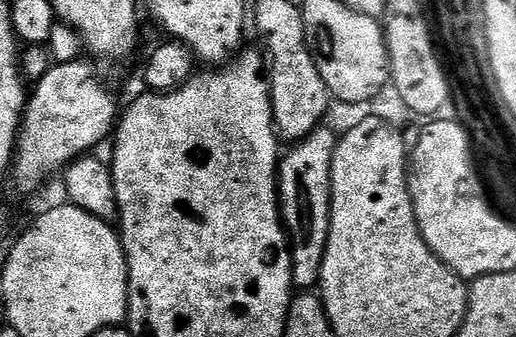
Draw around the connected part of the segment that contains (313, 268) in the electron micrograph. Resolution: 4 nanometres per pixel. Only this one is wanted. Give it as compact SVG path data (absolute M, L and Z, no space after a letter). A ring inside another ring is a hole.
M317 128L283 155L278 167L278 205L292 247L292 284L308 292L320 281L320 265L328 243L332 207L332 157L338 134Z

